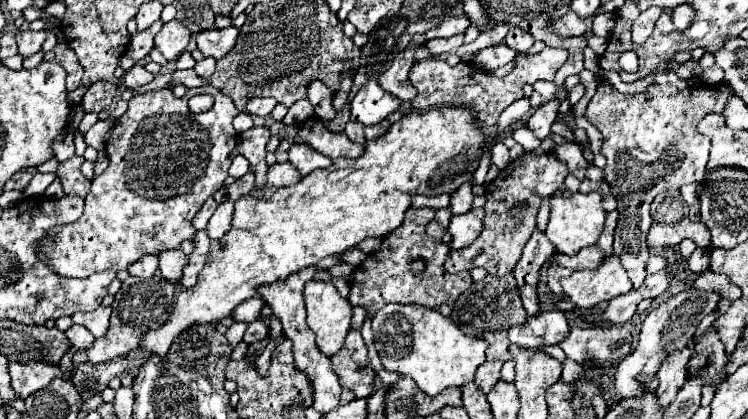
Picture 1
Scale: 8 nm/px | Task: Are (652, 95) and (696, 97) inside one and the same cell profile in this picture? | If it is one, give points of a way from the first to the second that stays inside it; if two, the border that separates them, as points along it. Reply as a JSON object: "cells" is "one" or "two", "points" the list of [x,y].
{"cells":"one","points":[[693,105]]}

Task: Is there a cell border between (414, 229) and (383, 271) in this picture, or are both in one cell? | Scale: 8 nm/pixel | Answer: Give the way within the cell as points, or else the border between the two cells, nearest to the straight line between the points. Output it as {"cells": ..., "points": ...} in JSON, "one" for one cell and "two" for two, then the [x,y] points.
{"cells":"one","points":[[408,229],[399,269]]}

